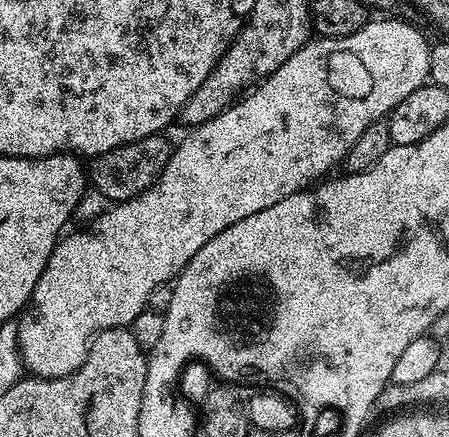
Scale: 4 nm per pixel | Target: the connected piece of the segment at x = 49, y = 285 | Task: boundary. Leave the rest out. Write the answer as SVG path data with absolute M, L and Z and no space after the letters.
M392 17L376 18L367 22L362 29L358 29L352 36L340 38L316 37L305 43L302 49L298 49L298 53L294 53L294 57L287 59L274 74L268 76L267 79L259 80L247 94L225 107L221 115L215 115L213 119L206 121L201 127L191 128L187 132L189 135L181 141L180 145L178 143L178 146L173 150L165 168L162 169L152 186L145 189L140 195L134 196L133 199L109 206L109 211L102 212L85 231L76 231L73 235L68 236L65 234L53 246L52 256L48 258L48 264L42 269L42 277L38 281L38 285L34 285L34 293L28 300L27 307L19 316L16 328L23 366L27 370L29 367L32 370L29 372L33 376L42 379L57 379L74 373L83 365L84 359L88 355L92 336L111 327L128 327L132 324L134 317L138 317L138 313L142 313L147 308L150 293L154 293L156 287L171 284L179 275L180 270L190 261L190 257L194 257L194 253L198 253L198 249L202 249L202 245L206 245L206 241L210 241L210 237L218 237L218 233L222 233L222 229L234 225L234 221L242 221L242 217L262 213L262 209L270 209L270 205L278 205L278 201L282 201L294 193L313 186L317 181L323 180L331 172L328 170L336 162L339 164L346 159L348 150L358 140L358 137L362 136L367 126L391 115L392 110L398 104L406 101L406 97L410 97L410 93L414 93L414 89L423 87L429 82L428 70L432 60L429 40L424 40L424 35L418 28L411 27L410 24L403 23L400 19L388 19Z

